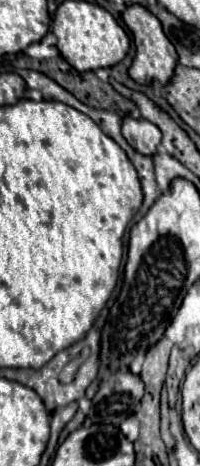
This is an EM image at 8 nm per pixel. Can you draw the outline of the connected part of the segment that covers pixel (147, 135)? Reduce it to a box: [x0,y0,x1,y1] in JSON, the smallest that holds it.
[121,116,161,154]

